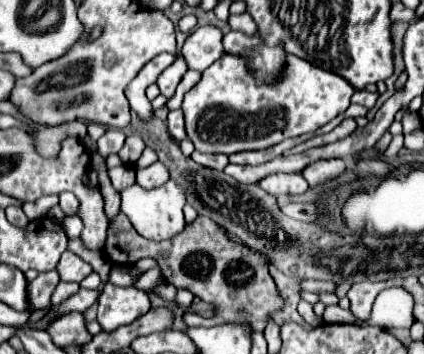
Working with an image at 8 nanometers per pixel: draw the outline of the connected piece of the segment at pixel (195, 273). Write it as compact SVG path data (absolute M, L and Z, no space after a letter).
M119 213L107 231L103 253L107 253L109 261L117 265L135 265L143 257L153 257L159 263L163 279L167 283L173 283L177 289L187 289L195 297L215 305L215 317L203 319L197 315L185 315L185 325L215 327L225 323L249 323L253 331L263 331L267 317L283 307L265 259L257 251L251 251L249 247L231 241L225 231L217 227L217 223L201 215L193 223L189 223L179 235L167 241L147 241L137 235L129 219Z

